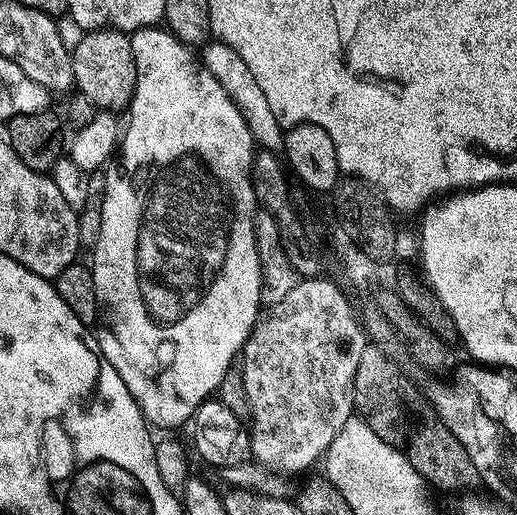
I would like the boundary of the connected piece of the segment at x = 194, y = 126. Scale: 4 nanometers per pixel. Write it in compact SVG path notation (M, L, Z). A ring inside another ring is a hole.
M163 27L137 29L130 34L130 39L135 60L135 94L131 96L127 121L125 117L125 128L117 146L119 165L112 164L105 173L100 235L91 253L91 261L89 260L99 300L97 348L111 364L113 371L121 375L121 383L129 387L129 395L133 395L137 407L143 412L143 418L156 430L175 429L186 421L188 424L200 405L218 390L225 375L242 354L243 345L261 316L263 263L259 258L259 243L255 234L257 202L253 176L257 146L255 136L251 134L241 111L237 111L233 99L225 95L225 87L221 87L221 83L217 83L217 79L209 75L202 60L196 54L195 57L191 54L194 53L192 46L183 44Z

